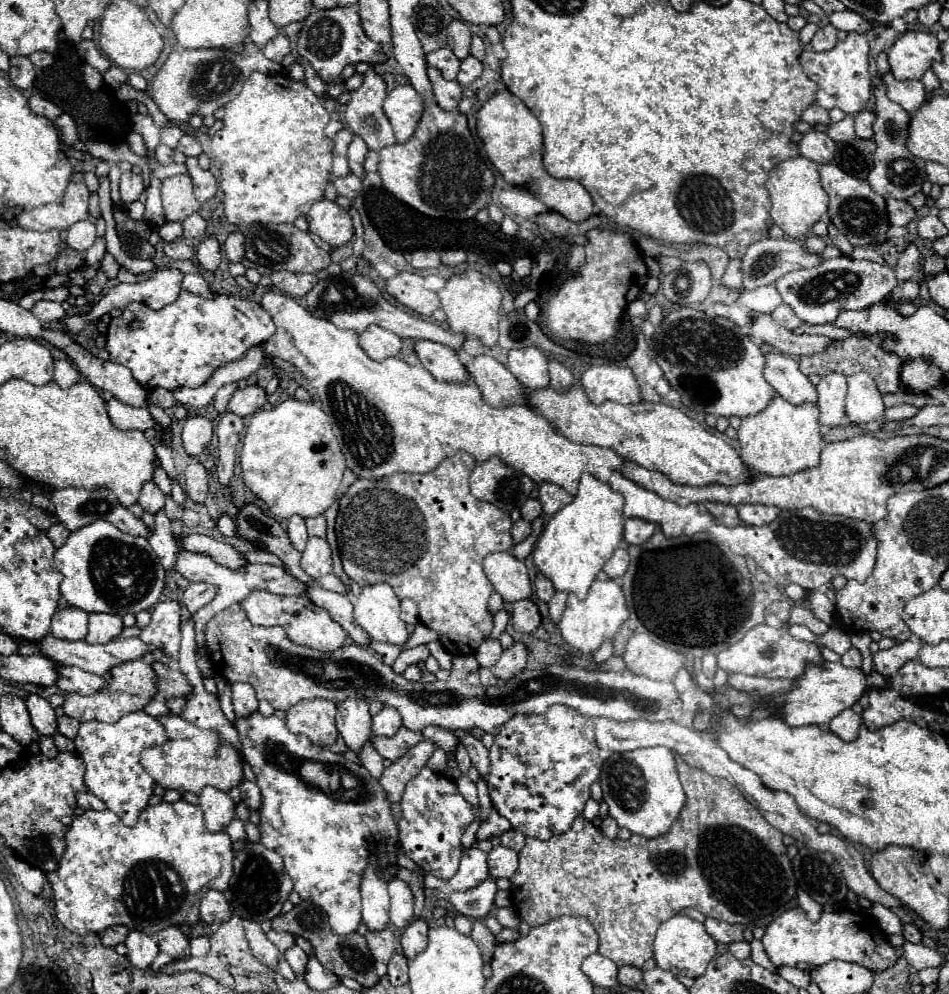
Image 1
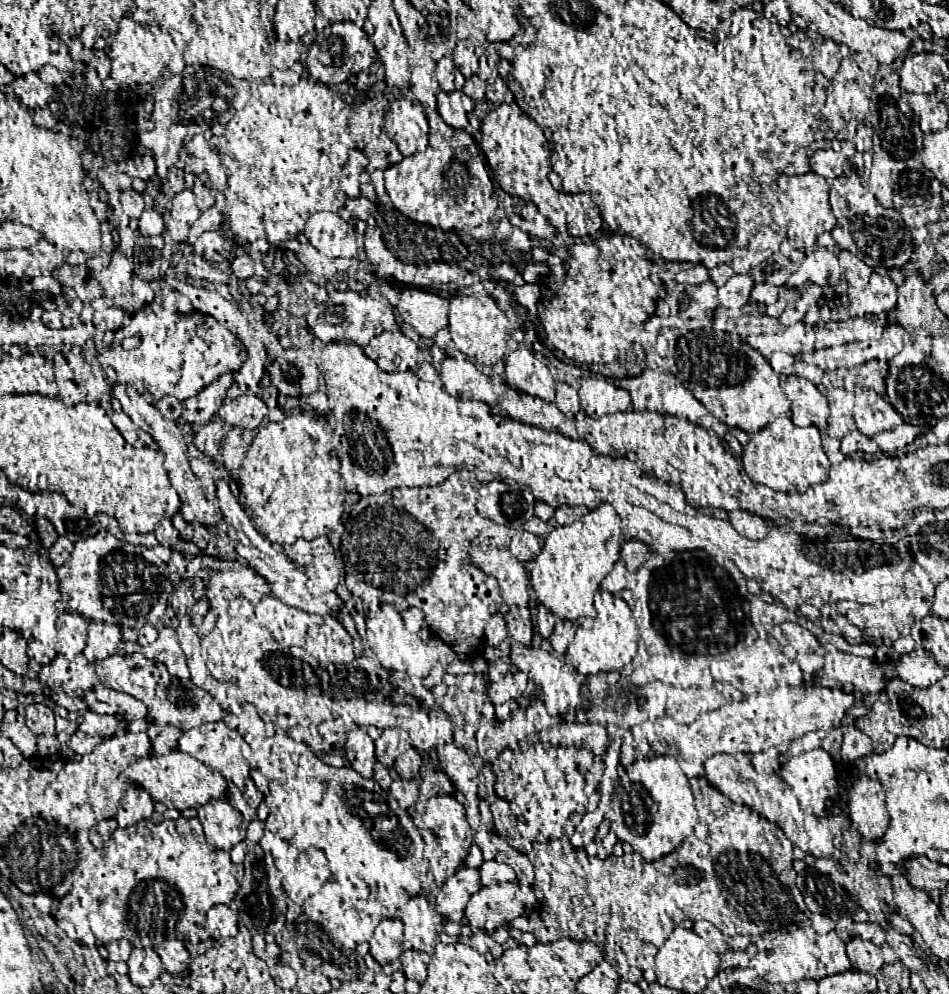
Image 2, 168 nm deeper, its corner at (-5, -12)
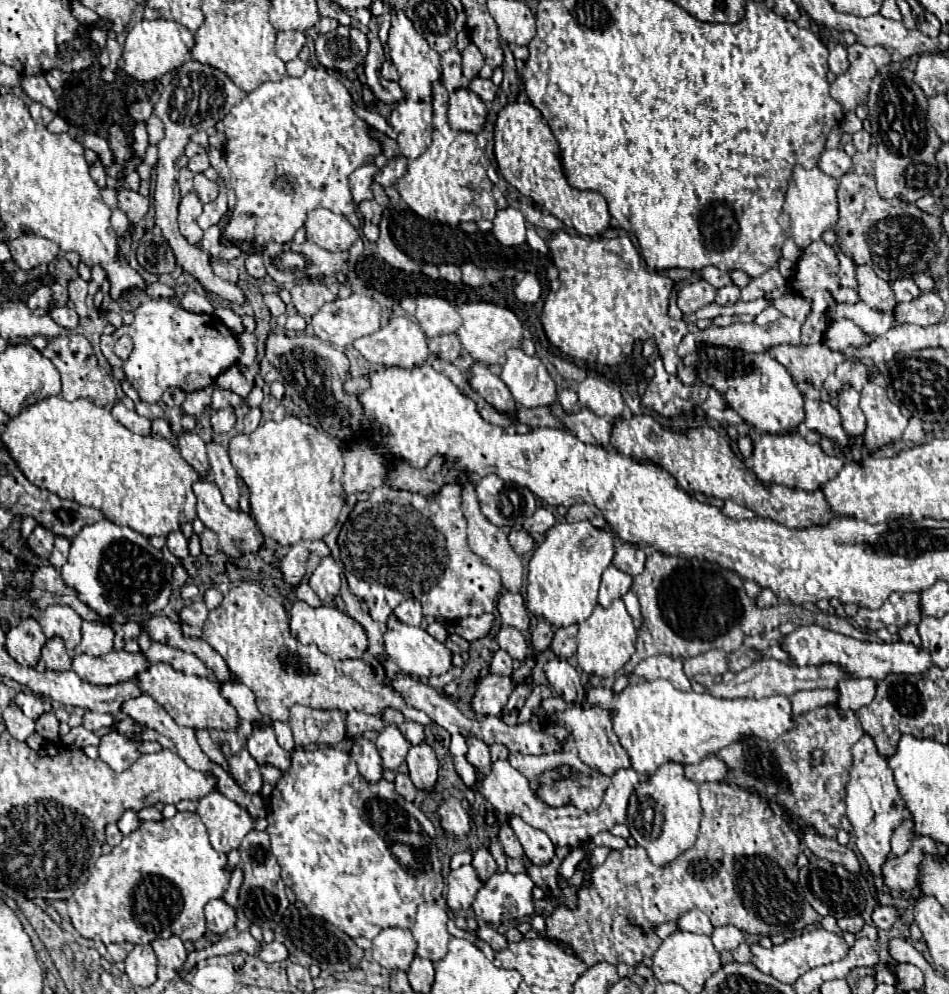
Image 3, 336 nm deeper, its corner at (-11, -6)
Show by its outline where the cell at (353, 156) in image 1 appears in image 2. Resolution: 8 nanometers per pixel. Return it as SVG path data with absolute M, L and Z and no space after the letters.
M363 171L363 173L361 173L361 195L367 197L369 201L375 201L375 199L377 199L377 195L375 195L375 187L373 187L371 173L369 173L369 171Z

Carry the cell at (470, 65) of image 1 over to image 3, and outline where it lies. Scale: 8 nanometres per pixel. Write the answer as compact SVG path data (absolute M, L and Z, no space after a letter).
M475 77L469 83L469 89L475 91L485 103L491 103L495 99L495 93L497 93L497 87L493 85L493 81L491 79L481 79L481 77Z

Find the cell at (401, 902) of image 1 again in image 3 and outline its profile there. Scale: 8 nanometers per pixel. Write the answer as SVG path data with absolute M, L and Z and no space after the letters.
M435 901L423 903L417 909L417 921L411 929L417 941L417 955L429 961L439 961L447 955L447 943L451 939L447 931L447 911Z

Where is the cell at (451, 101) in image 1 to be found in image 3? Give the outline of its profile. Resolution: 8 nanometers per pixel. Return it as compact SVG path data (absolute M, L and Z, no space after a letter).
M457 89L449 101L449 125L455 131L479 133L487 121L487 107L469 89Z

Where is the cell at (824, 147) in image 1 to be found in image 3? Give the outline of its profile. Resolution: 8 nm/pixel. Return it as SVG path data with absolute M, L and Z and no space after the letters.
M829 149L821 155L819 159L819 169L835 179L843 177L845 173L849 173L853 169L853 161L851 157L843 151L843 149Z

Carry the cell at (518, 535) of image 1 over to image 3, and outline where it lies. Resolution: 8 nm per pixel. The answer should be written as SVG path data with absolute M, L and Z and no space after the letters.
M511 529L511 531L509 531L509 543L511 543L511 547L515 549L517 555L529 553L529 551L533 551L533 547L535 547L535 541L533 541L531 535L527 535L523 529Z

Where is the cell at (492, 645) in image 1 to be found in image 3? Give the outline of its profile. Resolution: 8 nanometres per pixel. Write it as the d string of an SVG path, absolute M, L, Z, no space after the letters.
M499 649L495 655L493 655L493 661L489 665L489 671L495 673L495 675L503 675L503 677L509 677L511 671L513 671L513 659L509 657L507 651Z

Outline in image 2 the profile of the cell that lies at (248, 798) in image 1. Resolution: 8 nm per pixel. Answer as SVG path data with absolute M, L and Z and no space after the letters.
M251 779L247 781L247 785L245 785L245 789L243 789L243 793L241 793L241 795L243 795L245 803L247 803L251 809L255 809L255 807L257 807L257 803L261 801L261 793L257 791L257 787L253 785L253 781L251 781Z

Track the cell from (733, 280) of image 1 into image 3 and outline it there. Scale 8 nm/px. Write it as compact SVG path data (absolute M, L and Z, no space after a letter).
M729 285L729 287L723 287L717 291L717 297L715 297L715 303L719 305L733 305L737 299L739 299L739 287L737 285Z

